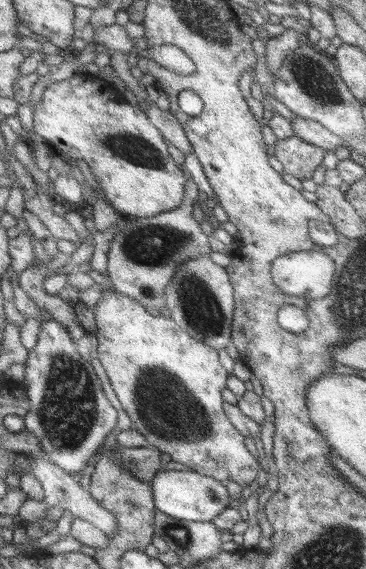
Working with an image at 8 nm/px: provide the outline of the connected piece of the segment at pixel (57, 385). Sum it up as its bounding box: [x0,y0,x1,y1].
[23,320,119,477]

